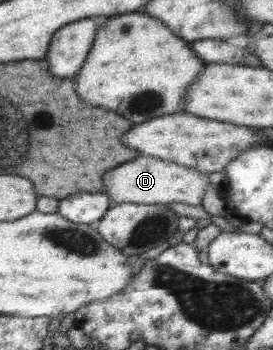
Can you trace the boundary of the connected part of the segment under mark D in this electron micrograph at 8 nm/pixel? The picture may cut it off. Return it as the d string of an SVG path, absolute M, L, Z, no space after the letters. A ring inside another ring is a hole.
M137 155L133 159L104 171L100 178L110 205L117 203L161 205L171 202L199 205L206 186L209 185L209 174L149 155Z

